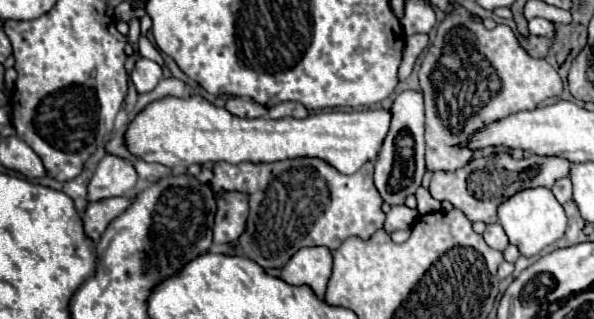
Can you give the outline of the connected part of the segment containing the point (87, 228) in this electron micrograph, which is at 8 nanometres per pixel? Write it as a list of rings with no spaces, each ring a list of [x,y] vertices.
[[[108,198],[106,202],[94,202],[88,204],[88,208],[82,214],[82,224],[84,224],[84,234],[96,242],[102,232],[106,230],[106,226],[118,216],[122,214],[122,210],[126,210],[126,206],[130,204],[130,200],[126,198]]]

